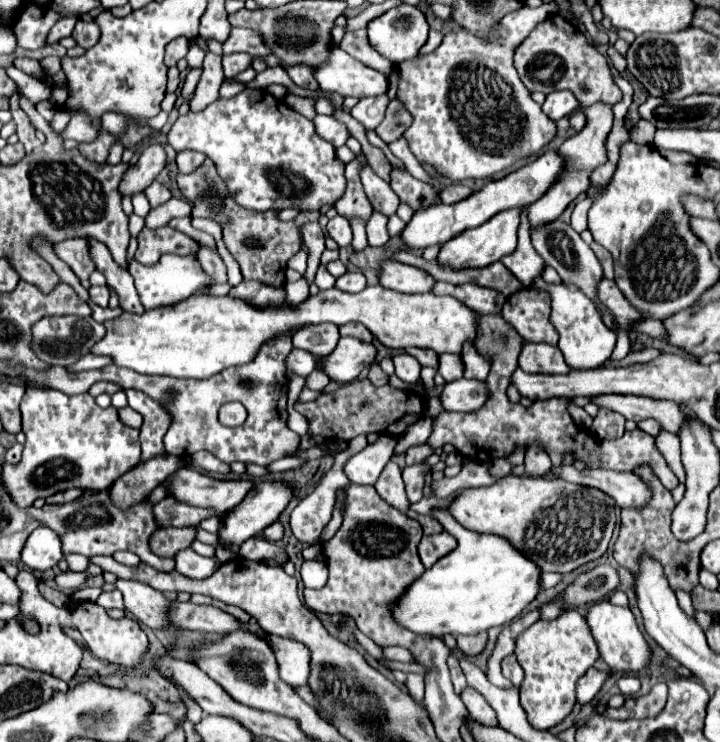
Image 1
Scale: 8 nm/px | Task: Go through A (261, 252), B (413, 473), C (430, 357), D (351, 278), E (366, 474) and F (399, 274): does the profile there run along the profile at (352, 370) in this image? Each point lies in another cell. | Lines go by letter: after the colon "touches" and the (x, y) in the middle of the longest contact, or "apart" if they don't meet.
A: apart
B: apart
C: apart
D: apart
E: apart
F: apart

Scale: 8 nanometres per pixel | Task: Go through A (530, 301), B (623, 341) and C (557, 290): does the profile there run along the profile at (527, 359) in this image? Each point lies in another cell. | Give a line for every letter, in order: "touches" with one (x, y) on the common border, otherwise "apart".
A: touches (541, 341)
B: apart
C: touches (563, 357)

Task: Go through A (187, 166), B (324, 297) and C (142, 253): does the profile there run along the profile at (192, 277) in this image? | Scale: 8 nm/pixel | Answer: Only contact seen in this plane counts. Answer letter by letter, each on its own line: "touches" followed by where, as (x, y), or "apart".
A: apart
B: touches (176, 303)
C: touches (161, 256)

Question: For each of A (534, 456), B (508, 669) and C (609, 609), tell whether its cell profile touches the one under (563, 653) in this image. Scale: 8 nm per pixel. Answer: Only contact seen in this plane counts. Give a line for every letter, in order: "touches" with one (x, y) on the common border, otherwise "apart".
A: apart
B: touches (521, 668)
C: touches (592, 636)

